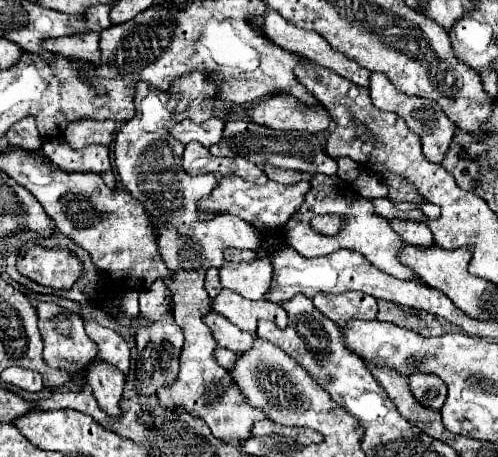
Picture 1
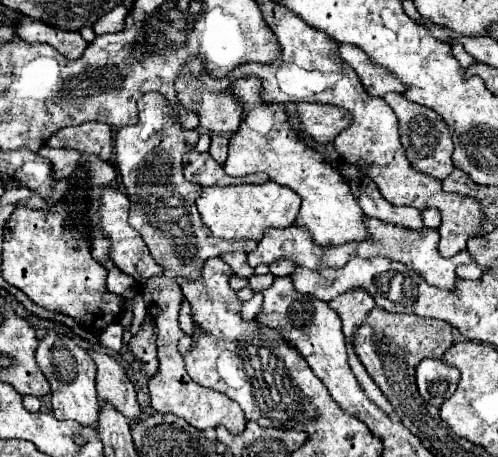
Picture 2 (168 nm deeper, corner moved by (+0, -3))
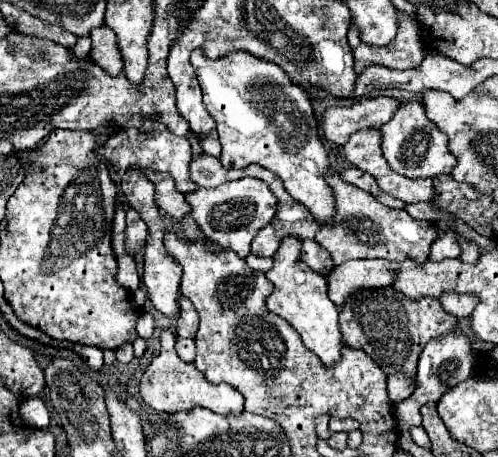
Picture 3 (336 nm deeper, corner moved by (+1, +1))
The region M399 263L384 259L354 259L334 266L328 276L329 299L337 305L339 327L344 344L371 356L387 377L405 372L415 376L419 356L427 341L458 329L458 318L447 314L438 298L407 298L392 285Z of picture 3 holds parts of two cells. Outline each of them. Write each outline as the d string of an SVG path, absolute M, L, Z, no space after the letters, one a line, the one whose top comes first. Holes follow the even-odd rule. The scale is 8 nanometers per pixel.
M354 259L334 266L326 276L329 299L339 308L360 288L392 286L398 270L399 263L384 259Z
M392 286L360 288L347 297L346 304L342 304L338 312L344 344L371 356L387 377L397 372L408 373L408 377L415 376L419 356L427 341L458 329L458 318L447 314L438 298L412 300Z

